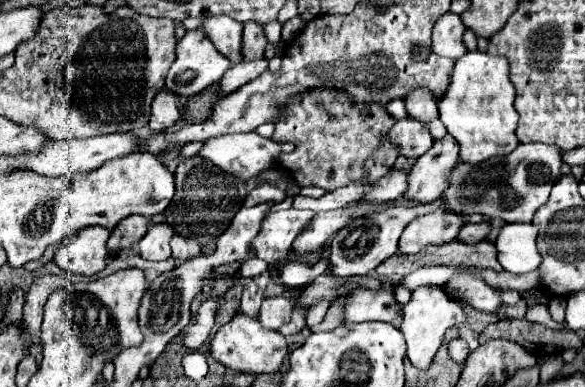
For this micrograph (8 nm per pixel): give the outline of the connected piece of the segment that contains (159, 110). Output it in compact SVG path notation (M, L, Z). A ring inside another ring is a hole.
M169 89L159 91L155 101L153 101L149 127L153 131L157 131L157 133L163 133L169 127L173 127L179 119L181 119L181 109L177 105L177 95L173 91L169 91Z

